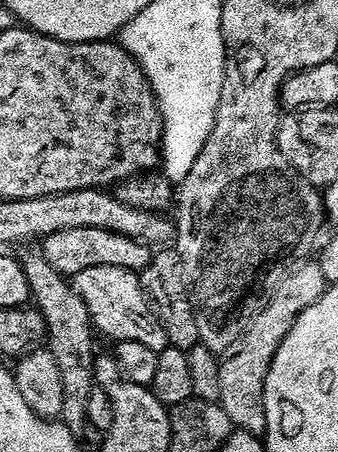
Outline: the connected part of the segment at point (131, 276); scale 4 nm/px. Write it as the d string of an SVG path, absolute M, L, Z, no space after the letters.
M113 267L82 269L82 273L74 276L74 286L76 294L90 313L93 328L99 334L101 331L106 338L116 343L138 341L138 345L146 345L146 349L154 349L158 353L170 346L166 329L144 295L137 272Z

